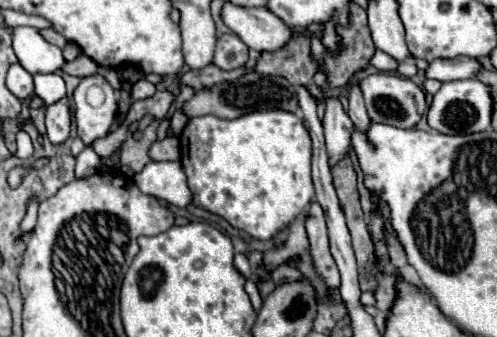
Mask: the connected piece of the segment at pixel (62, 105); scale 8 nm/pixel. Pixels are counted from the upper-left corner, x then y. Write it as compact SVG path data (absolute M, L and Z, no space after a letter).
M62 98L46 106L46 130L54 144L62 144L70 134L70 98Z

